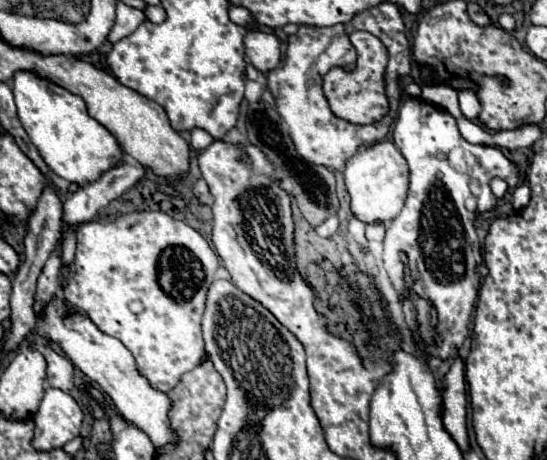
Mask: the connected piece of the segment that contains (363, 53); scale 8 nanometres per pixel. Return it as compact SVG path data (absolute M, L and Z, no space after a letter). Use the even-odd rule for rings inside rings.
M352 32L350 40L358 50L356 68L352 72L344 72L342 68L330 70L324 76L322 90L334 116L352 124L374 124L388 112L384 110L384 70L388 56L384 54L384 44L370 32Z

